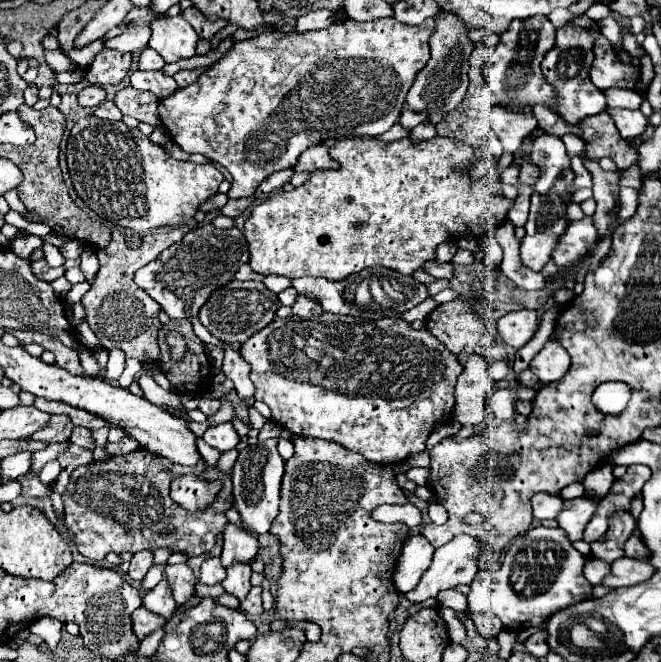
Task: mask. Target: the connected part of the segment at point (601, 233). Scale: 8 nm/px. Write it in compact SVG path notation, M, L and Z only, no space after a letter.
M581 153L582 162L594 180L594 200L596 200L596 212L594 212L594 226L598 226L598 242L606 236L610 236L618 226L618 210L620 210L620 198L618 198L618 180L622 178L622 172L604 172L596 161L589 160Z

